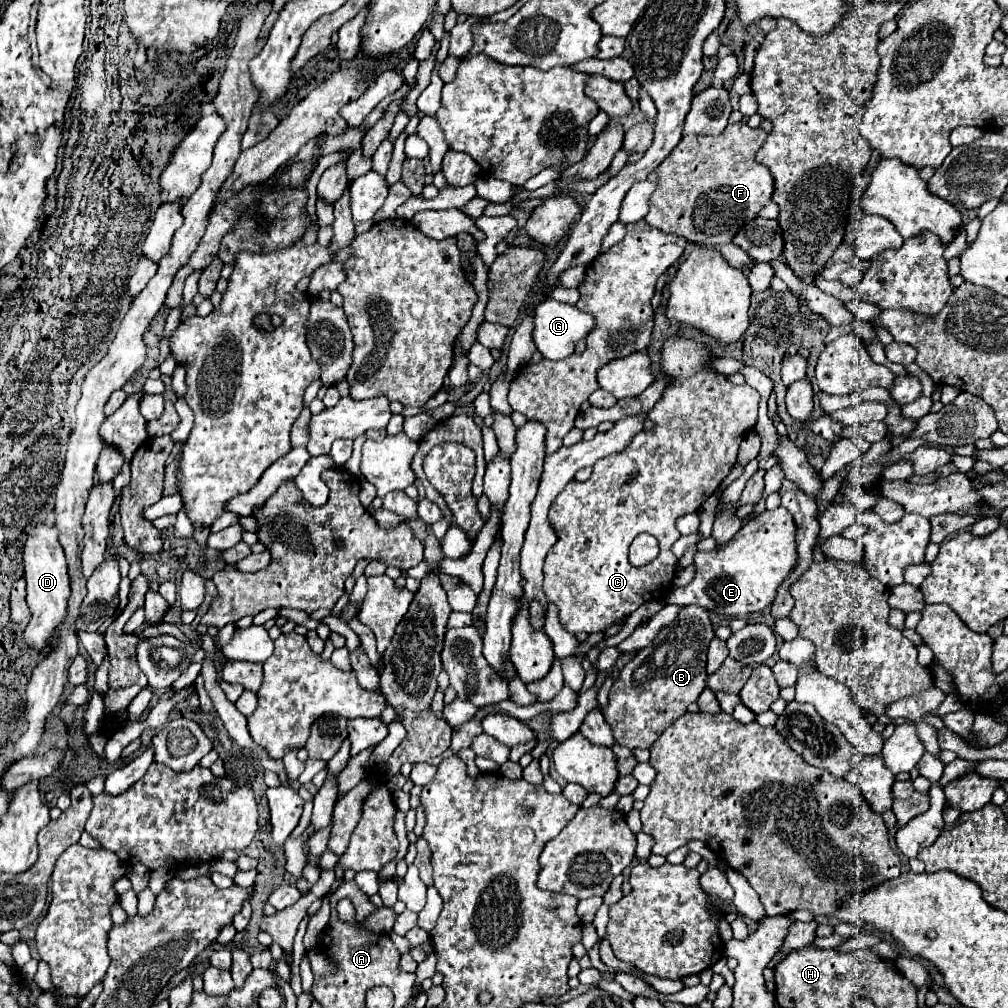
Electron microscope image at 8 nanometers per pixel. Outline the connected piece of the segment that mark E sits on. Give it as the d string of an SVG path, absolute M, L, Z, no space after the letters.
M786 507L764 511L754 521L742 525L742 529L726 543L708 553L694 555L694 579L686 587L670 589L668 603L674 605L702 605L708 611L744 617L748 613L762 611L772 605L778 585L794 569L798 553L794 543L796 525Z

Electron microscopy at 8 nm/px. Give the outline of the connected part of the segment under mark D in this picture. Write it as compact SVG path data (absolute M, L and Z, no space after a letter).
M38 525L38 529L34 529L34 533L28 535L24 549L22 549L24 579L26 579L26 593L28 593L26 603L28 603L30 613L32 613L32 619L24 631L24 639L38 653L44 651L46 641L52 637L54 629L64 621L64 613L68 609L70 581L68 581L64 551L58 543L58 535L60 533L56 527Z

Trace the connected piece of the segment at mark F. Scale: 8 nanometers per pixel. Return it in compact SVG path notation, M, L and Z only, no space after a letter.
M744 121L728 125L720 135L682 137L676 151L656 169L658 187L650 199L646 223L692 243L730 243L744 223L752 221L772 199L772 175L754 161L766 137L762 127L752 129Z

